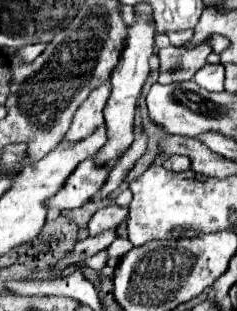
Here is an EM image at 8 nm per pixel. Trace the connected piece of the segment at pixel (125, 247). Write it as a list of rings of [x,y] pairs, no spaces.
[[[117,237],[115,241],[107,248],[107,253],[110,258],[122,258],[127,252],[133,248],[129,240]]]

